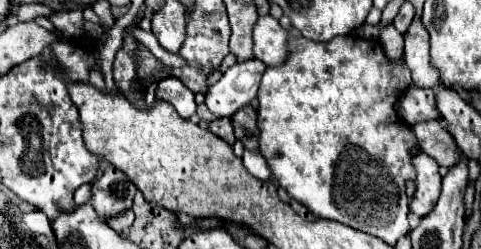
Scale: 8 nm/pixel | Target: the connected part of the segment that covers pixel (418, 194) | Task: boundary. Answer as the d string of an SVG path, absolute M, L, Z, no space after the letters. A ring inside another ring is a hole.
M415 154L411 164L417 172L417 176L415 176L417 190L415 190L415 196L409 204L409 208L411 208L413 214L425 216L433 210L433 206L439 198L441 176L439 176L439 170L437 170L437 162L433 158L429 158L427 154ZM415 158L417 158L417 164L415 164Z

